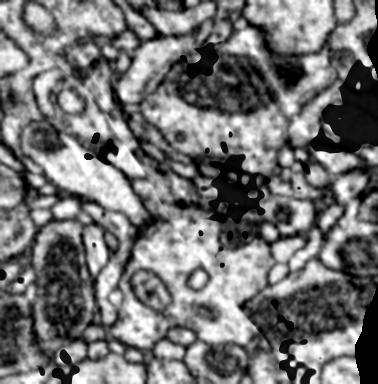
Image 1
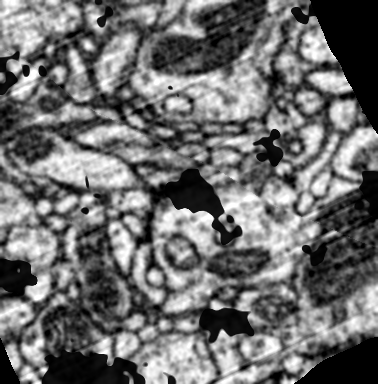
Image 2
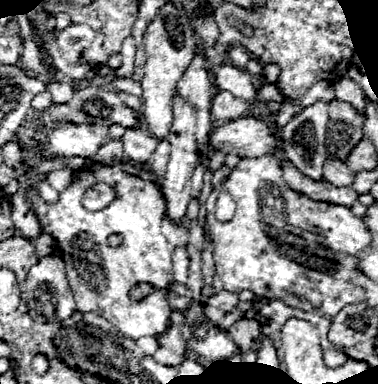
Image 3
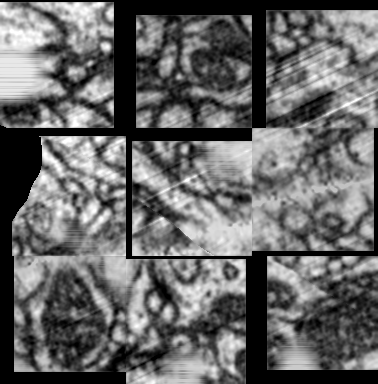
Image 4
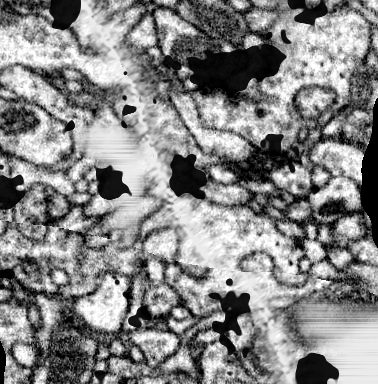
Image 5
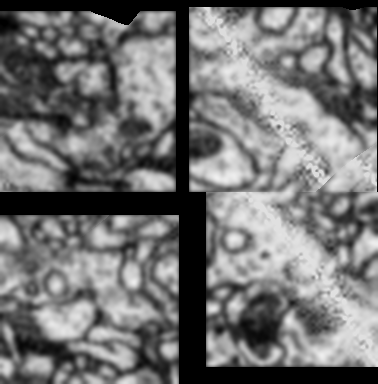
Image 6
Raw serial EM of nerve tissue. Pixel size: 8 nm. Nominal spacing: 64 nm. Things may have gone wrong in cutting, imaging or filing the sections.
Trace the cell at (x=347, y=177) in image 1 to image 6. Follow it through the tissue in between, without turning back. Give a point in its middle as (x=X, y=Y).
(x=373, y=239)

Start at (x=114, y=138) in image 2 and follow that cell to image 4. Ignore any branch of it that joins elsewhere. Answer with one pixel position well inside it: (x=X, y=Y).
(x=80, y=118)

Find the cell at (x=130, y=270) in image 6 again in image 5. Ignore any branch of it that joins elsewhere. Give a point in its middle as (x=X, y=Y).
(x=155, y=269)

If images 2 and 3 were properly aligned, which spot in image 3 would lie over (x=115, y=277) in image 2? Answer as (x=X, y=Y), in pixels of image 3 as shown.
(x=56, y=138)

